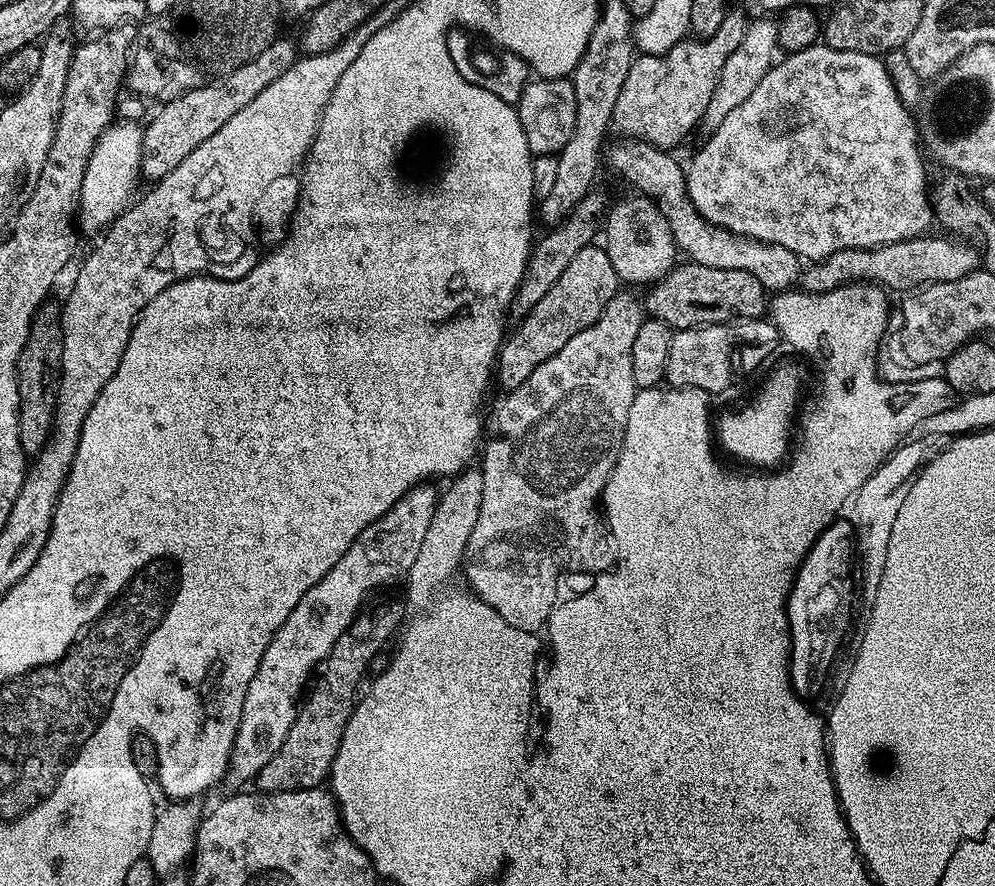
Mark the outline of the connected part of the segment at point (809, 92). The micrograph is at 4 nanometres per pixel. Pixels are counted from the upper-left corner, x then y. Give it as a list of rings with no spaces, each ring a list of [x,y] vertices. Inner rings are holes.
[[[817,42],[800,52],[793,52],[783,57],[785,60],[773,63],[772,68],[754,86],[750,98],[741,102],[722,118],[716,128],[711,129],[708,141],[696,152],[696,157],[686,164],[688,198],[698,214],[712,225],[723,228],[741,238],[756,240],[758,243],[784,246],[804,262],[819,262],[838,250],[851,248],[880,248],[887,243],[902,242],[915,236],[925,235],[928,227],[933,227],[933,208],[930,203],[930,181],[924,177],[924,160],[921,145],[918,143],[918,126],[909,114],[894,82],[879,55],[854,53],[850,50],[831,49],[826,43]]]

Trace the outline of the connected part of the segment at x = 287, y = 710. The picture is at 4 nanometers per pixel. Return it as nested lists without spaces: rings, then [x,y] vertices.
[[[268,672],[254,674],[254,678],[250,682],[250,690],[246,690],[246,702],[242,706],[242,718],[238,722],[238,734],[234,738],[232,757],[228,763],[226,784],[232,787],[229,789],[240,790],[247,785],[244,784],[247,780],[248,783],[255,781],[262,766],[266,766],[266,762],[270,762],[270,758],[274,758],[274,754],[278,754],[278,746],[282,746],[282,742],[286,742],[286,734],[290,734],[290,726],[294,726],[297,711],[298,709],[292,704],[268,704]]]

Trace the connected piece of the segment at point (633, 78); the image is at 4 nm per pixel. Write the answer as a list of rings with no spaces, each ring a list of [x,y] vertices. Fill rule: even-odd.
[[[729,10],[722,26],[718,31],[710,34],[710,38],[685,38],[670,50],[662,54],[637,55],[630,66],[630,74],[626,74],[626,82],[622,82],[622,90],[618,93],[618,102],[614,102],[614,114],[611,127],[616,128],[621,137],[631,138],[633,141],[644,141],[653,147],[672,150],[675,144],[680,144],[703,121],[706,106],[710,104],[710,97],[714,94],[714,86],[718,84],[718,74],[722,74],[722,66],[726,66],[726,58],[742,42],[742,34],[746,34],[750,20],[736,10]]]

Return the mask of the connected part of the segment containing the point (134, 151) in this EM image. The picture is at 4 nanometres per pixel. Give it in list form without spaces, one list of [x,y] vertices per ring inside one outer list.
[[[117,121],[100,136],[87,164],[79,196],[77,225],[83,235],[99,235],[127,209],[130,196],[142,174],[140,166],[143,145],[143,129],[138,124],[136,126]]]

